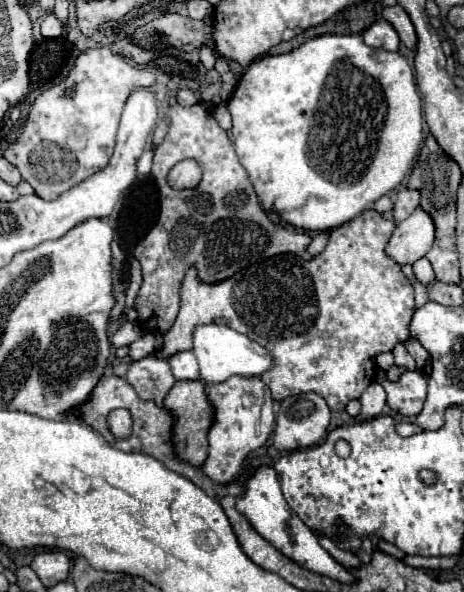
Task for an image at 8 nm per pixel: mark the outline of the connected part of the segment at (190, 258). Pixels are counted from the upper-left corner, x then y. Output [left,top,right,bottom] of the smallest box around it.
[133,104,311,336]

